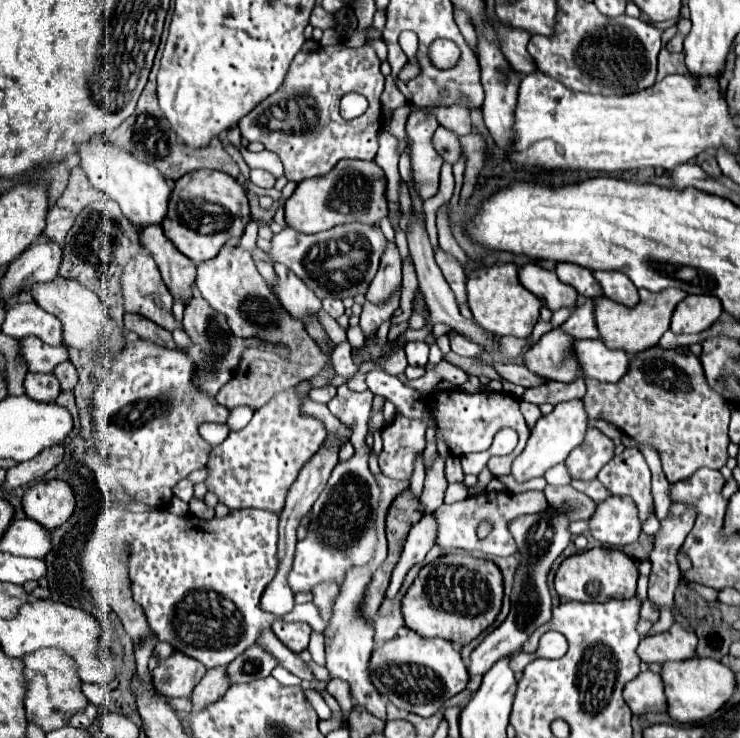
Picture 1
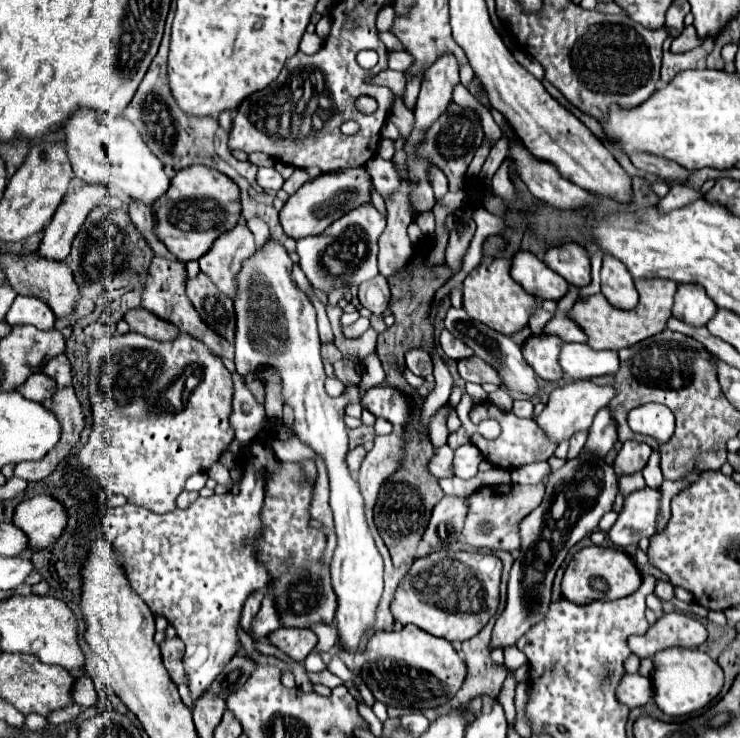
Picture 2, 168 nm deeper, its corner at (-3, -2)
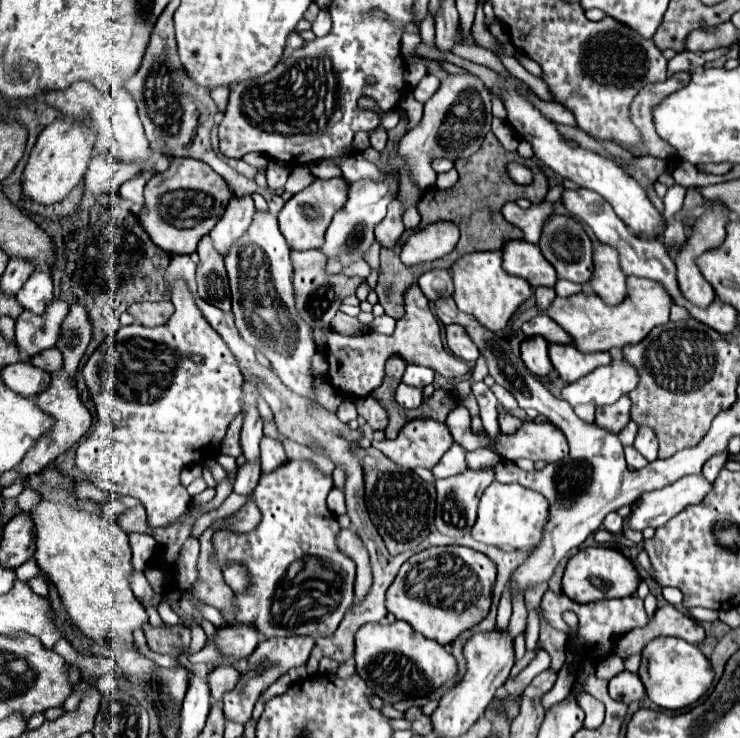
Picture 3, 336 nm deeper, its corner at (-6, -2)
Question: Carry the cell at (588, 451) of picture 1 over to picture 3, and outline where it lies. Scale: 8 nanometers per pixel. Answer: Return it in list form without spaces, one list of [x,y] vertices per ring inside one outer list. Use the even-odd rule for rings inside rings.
[[[624,396],[612,406],[596,408],[596,424],[612,434],[618,434],[630,422],[630,398]]]

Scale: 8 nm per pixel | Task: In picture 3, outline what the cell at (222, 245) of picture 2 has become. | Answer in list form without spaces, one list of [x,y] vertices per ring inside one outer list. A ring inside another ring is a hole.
[[[250,196],[246,198],[232,198],[224,216],[220,218],[220,222],[214,226],[214,230],[210,232],[212,244],[216,246],[220,256],[226,256],[228,250],[232,248],[232,242],[236,242],[236,238],[242,238],[248,232],[248,226],[252,224],[254,218],[254,202]]]

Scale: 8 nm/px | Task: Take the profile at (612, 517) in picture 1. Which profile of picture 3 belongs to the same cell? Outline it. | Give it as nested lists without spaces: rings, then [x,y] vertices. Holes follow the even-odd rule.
[[[692,474],[660,490],[646,492],[636,500],[628,526],[638,532],[644,528],[660,528],[686,506],[698,504],[710,492],[710,488],[712,484],[706,482],[702,474]]]

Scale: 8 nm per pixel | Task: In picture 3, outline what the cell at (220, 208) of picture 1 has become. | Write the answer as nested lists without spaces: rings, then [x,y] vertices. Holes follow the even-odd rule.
[[[174,158],[166,172],[156,174],[146,184],[144,198],[146,198],[146,202],[144,202],[144,208],[138,216],[138,220],[140,220],[140,226],[150,234],[152,242],[170,254],[192,254],[192,252],[196,252],[200,238],[204,234],[210,234],[210,230],[216,226],[216,222],[224,216],[224,210],[232,198],[232,192],[230,192],[226,180],[220,174],[216,174],[208,164],[194,160],[194,158]]]

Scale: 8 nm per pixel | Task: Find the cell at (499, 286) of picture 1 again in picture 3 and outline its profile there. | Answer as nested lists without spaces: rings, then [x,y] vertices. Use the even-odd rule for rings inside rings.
[[[474,252],[466,254],[466,258],[460,258],[452,266],[452,278],[454,278],[454,302],[458,310],[472,314],[478,318],[478,322],[494,332],[504,330],[512,318],[512,314],[524,304],[532,294],[532,286],[524,278],[508,276],[502,270],[502,254],[500,252]]]

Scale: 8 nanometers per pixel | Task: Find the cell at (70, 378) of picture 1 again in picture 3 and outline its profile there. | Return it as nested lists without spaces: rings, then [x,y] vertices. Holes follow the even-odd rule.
[[[58,348],[44,350],[44,352],[28,358],[28,362],[34,364],[34,366],[38,366],[38,368],[42,368],[42,370],[48,372],[48,374],[54,374],[56,370],[60,370],[60,366],[64,366],[64,364],[62,364],[62,354],[60,354]]]

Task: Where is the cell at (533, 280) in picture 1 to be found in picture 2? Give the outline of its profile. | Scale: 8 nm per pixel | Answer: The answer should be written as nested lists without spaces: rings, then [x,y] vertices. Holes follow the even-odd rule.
[[[519,250],[513,256],[511,278],[541,300],[561,300],[569,288],[569,284],[557,272],[549,270],[535,254],[525,250]]]

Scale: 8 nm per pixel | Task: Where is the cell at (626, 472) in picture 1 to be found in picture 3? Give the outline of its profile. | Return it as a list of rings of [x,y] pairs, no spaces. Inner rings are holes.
[[[640,426],[638,428],[638,436],[634,440],[634,448],[642,454],[642,456],[656,456],[658,452],[658,442],[656,442],[656,434],[652,428],[648,426]]]

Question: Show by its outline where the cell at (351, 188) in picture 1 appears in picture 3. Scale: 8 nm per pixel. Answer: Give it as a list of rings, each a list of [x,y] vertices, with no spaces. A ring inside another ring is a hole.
[[[316,178],[308,188],[294,194],[278,214],[280,230],[292,250],[310,250],[318,248],[324,242],[324,232],[332,222],[332,216],[344,206],[348,194],[348,182],[344,178],[320,180]]]

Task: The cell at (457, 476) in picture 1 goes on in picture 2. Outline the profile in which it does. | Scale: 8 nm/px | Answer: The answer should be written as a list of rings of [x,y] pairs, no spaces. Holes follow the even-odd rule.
[[[445,444],[427,462],[427,470],[437,478],[445,478],[445,476],[451,476],[451,462],[453,462],[453,450]]]

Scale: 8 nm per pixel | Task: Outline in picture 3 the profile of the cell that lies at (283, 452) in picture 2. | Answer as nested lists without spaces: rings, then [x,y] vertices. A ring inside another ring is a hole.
[[[176,282],[172,290],[172,304],[176,312],[168,324],[158,328],[144,328],[138,324],[120,328],[94,350],[82,368],[98,412],[98,424],[90,430],[88,438],[80,440],[76,466],[90,476],[100,490],[128,494],[140,500],[148,512],[150,526],[168,526],[188,508],[192,498],[180,484],[180,472],[220,450],[228,424],[240,412],[244,384],[236,358],[216,330],[202,318],[194,298],[182,282]]]

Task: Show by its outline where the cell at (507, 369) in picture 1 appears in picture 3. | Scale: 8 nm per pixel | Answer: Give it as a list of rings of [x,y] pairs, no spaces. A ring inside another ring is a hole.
[[[418,284],[406,290],[404,306],[406,306],[406,316],[396,322],[396,330],[392,336],[384,336],[376,332],[366,332],[360,336],[342,336],[332,328],[328,328],[328,364],[330,364],[328,378],[338,392],[356,398],[372,394],[382,384],[384,362],[392,354],[402,356],[408,364],[430,366],[434,372],[440,372],[442,376],[448,378],[466,378],[468,374],[472,374],[472,368],[464,360],[452,356],[450,352],[444,352],[438,330],[440,326],[430,310],[428,298],[422,294]]]

